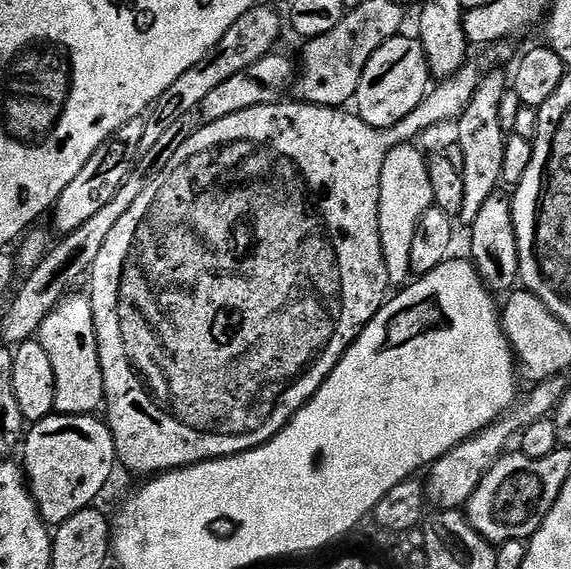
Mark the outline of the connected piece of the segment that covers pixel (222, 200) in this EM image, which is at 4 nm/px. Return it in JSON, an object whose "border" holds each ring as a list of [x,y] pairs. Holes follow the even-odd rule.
{"border":[[[472,66],[460,68],[450,80],[440,81],[437,89],[434,87],[402,121],[387,129],[376,129],[375,126],[362,123],[356,111],[344,107],[324,108],[304,102],[278,102],[255,106],[251,110],[239,110],[239,114],[202,123],[197,132],[183,142],[183,147],[177,151],[175,158],[171,158],[163,174],[159,174],[159,178],[155,178],[151,186],[139,194],[135,206],[131,206],[131,210],[119,218],[91,269],[91,277],[97,283],[98,297],[93,306],[93,317],[105,387],[103,412],[106,412],[104,415],[113,435],[120,467],[125,467],[140,478],[152,478],[163,472],[173,472],[176,468],[202,464],[205,460],[219,460],[222,456],[237,456],[240,452],[258,448],[288,426],[293,415],[321,389],[345,351],[373,321],[390,295],[387,262],[383,258],[379,234],[379,198],[386,151],[416,141],[420,132],[436,124],[460,120],[481,78],[482,73],[476,72]],[[129,356],[142,356],[141,376],[149,380],[153,396],[139,377],[129,376]]]}

